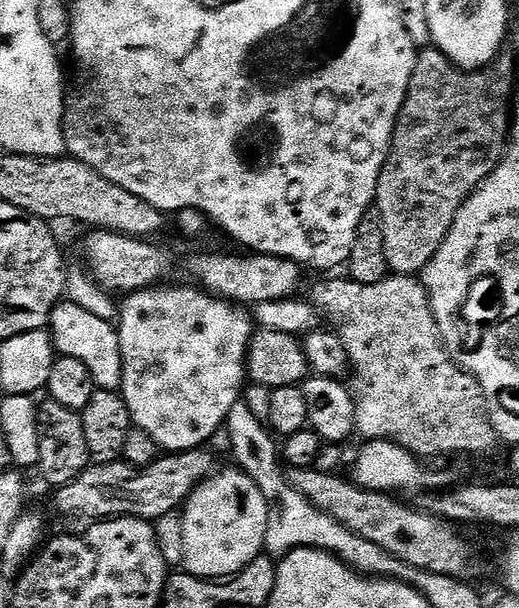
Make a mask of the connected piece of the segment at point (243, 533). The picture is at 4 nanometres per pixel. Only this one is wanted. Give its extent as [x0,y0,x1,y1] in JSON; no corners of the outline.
[181,465,271,580]

